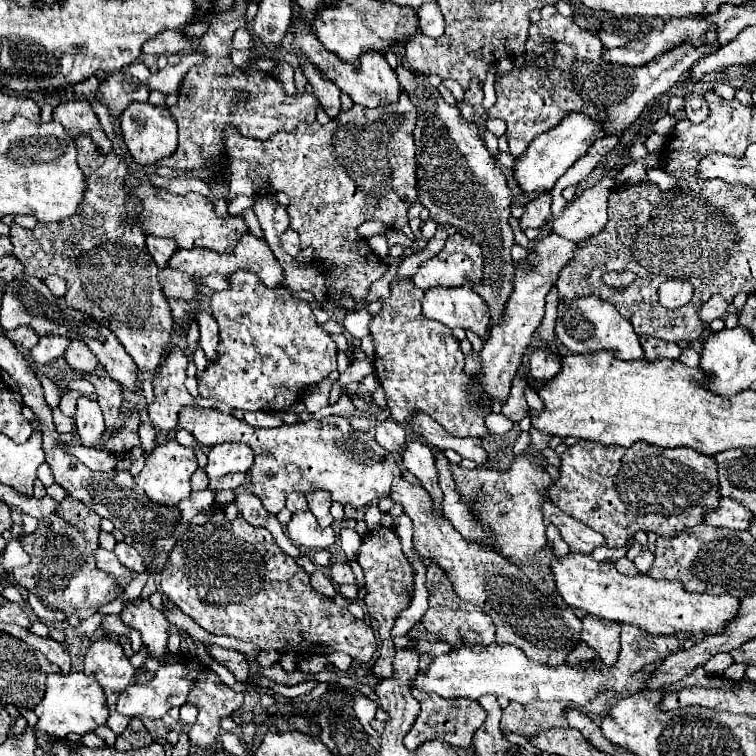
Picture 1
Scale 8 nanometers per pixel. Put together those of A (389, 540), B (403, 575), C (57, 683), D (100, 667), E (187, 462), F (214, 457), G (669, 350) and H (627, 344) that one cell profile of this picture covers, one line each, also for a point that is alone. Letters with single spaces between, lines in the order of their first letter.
A B
C
D
E
F
G
H

